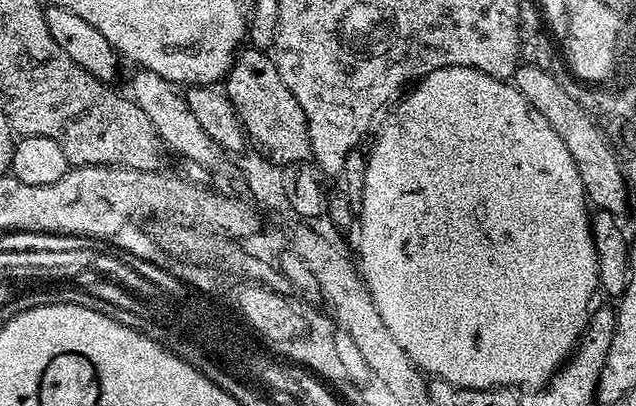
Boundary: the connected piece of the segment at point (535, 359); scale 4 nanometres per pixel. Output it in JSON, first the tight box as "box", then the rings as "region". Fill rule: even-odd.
{"box":[357,66,599,390],"region":[[[450,66],[449,68],[441,68],[440,70],[429,72],[424,78],[418,79],[415,88],[416,90],[399,107],[396,107],[394,111],[398,118],[397,128],[388,131],[387,135],[379,134],[375,138],[375,147],[369,150],[367,154],[363,199],[357,208],[357,226],[359,222],[359,258],[357,257],[357,266],[361,271],[361,277],[367,287],[367,291],[373,296],[373,304],[377,304],[377,312],[385,324],[390,341],[397,343],[407,353],[412,364],[419,367],[424,375],[441,382],[448,382],[454,386],[473,388],[474,390],[520,388],[519,386],[527,386],[523,388],[542,388],[555,377],[556,370],[566,363],[567,359],[571,357],[573,351],[576,349],[577,343],[582,338],[587,325],[589,311],[593,306],[591,293],[596,293],[599,285],[599,265],[597,264],[597,256],[595,255],[595,239],[591,232],[589,203],[587,195],[583,192],[581,176],[577,172],[577,164],[573,164],[573,156],[569,156],[569,148],[565,148],[565,140],[561,140],[561,136],[557,136],[557,132],[553,132],[553,124],[549,124],[549,120],[545,120],[545,116],[541,116],[541,112],[537,112],[537,108],[533,108],[533,104],[529,104],[529,100],[525,96],[521,96],[521,92],[510,81],[502,78],[494,78],[480,70],[474,70],[471,66]],[[421,162],[427,164],[425,168],[427,168],[427,176],[429,176],[429,180],[427,180],[429,188],[423,194],[419,194],[419,196],[413,194],[411,202],[397,202],[395,200],[395,186],[403,182],[403,190],[411,190],[409,188],[409,168],[413,170],[411,178],[415,178],[415,168],[419,168]]]}

